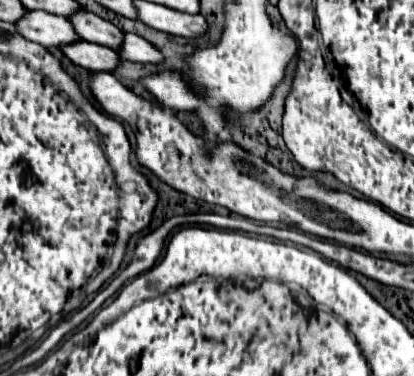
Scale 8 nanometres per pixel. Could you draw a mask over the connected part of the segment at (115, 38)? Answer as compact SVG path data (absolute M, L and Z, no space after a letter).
M77 10L67 20L71 22L73 30L77 32L77 36L81 40L103 44L109 48L117 48L117 44L121 44L121 40L123 40L123 32L117 26L113 26L111 22L91 14L87 10Z

